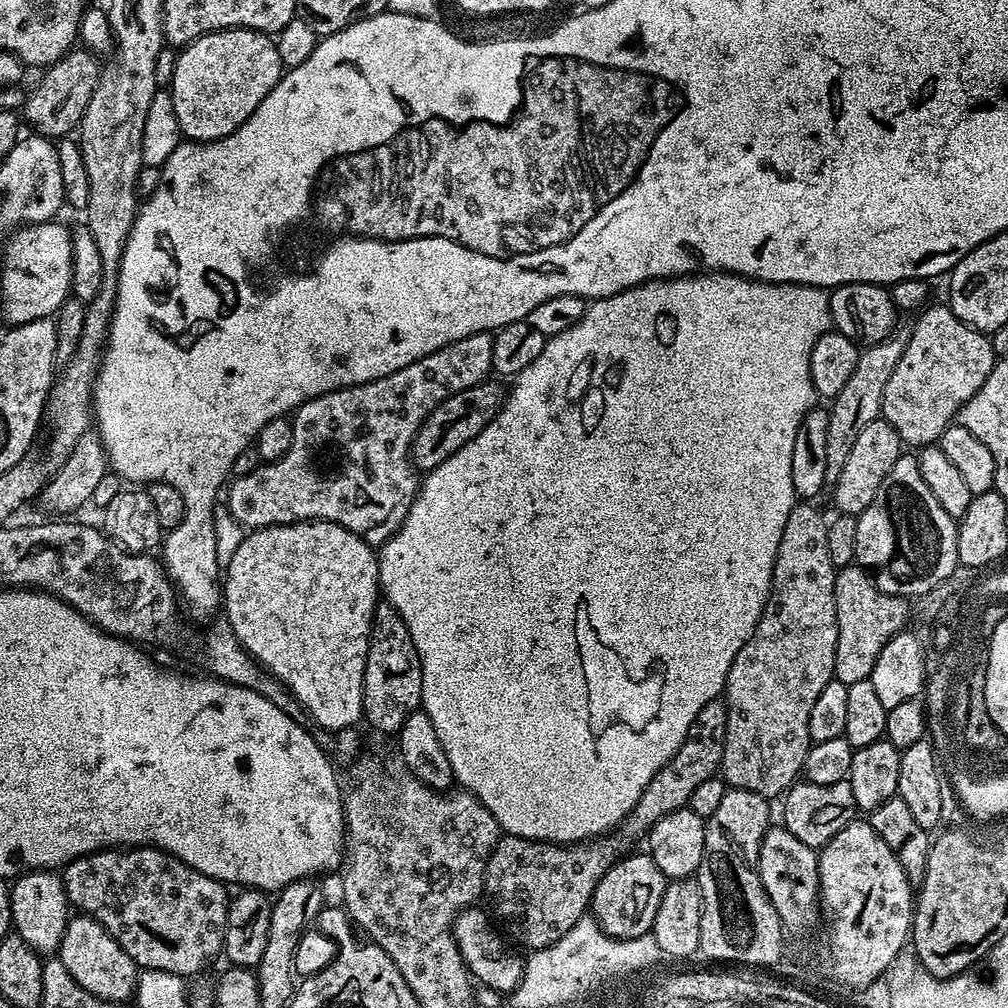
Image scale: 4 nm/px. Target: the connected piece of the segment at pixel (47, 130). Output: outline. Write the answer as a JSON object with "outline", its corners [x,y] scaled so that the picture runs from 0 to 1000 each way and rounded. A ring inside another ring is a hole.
{"outline":[[[75,46],[51,63],[45,70],[48,72],[37,81],[36,88],[27,92],[22,104],[22,115],[24,111],[33,132],[45,137],[63,137],[78,128],[81,113],[85,113],[85,105],[99,80],[101,65],[95,60],[87,48]]]}

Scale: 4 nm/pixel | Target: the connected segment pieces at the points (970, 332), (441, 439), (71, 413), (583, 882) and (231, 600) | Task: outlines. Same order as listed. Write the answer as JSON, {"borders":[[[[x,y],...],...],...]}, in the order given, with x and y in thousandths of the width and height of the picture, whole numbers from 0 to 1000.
{"borders":[[[[936,301],[918,305],[912,311],[909,321],[904,322],[905,330],[899,339],[899,347],[895,347],[895,355],[891,355],[891,363],[887,363],[887,371],[883,371],[883,379],[879,379],[873,404],[875,416],[883,419],[898,441],[925,442],[940,426],[940,422],[951,414],[953,405],[978,379],[989,354],[984,346],[983,336],[969,325],[963,325],[946,313],[944,307]]],[[[484,375],[438,398],[422,415],[409,437],[407,455],[410,465],[421,470],[430,468],[438,458],[442,458],[442,454],[446,454],[446,450],[458,446],[462,438],[469,437],[486,420],[500,402],[502,385],[495,380],[499,381],[495,376]]],[[[89,302],[91,310],[85,312],[85,319],[81,327],[81,335],[77,335],[77,347],[59,366],[46,400],[46,423],[48,419],[48,441],[44,444],[44,452],[48,456],[32,456],[25,454],[14,461],[8,469],[8,500],[12,500],[17,508],[25,503],[28,495],[35,493],[45,480],[52,475],[56,465],[61,464],[69,454],[69,446],[77,442],[77,435],[81,435],[89,427],[93,417],[91,407],[91,383],[95,375],[95,368],[99,365],[99,354],[107,339],[107,321],[111,313],[103,302]]],[[[503,827],[497,828],[496,832],[492,834],[490,843],[486,847],[484,852],[484,866],[480,869],[480,879],[482,882],[483,892],[488,892],[488,897],[492,900],[494,908],[500,912],[502,920],[508,924],[508,929],[512,933],[517,933],[524,942],[535,942],[538,940],[545,940],[550,935],[554,935],[570,919],[571,916],[577,912],[584,904],[587,896],[587,888],[589,883],[593,879],[593,875],[598,871],[599,866],[603,864],[605,860],[605,854],[608,852],[607,841],[603,835],[572,835],[570,837],[544,837],[540,833],[523,833],[517,829],[505,829]]],[[[326,516],[269,520],[266,524],[247,527],[231,554],[228,555],[228,560],[224,563],[224,570],[220,575],[220,607],[226,610],[223,611],[224,618],[230,622],[236,637],[244,644],[247,651],[286,684],[303,707],[307,706],[319,721],[326,722],[330,728],[333,728],[338,724],[348,723],[349,717],[353,713],[356,715],[361,705],[361,662],[365,652],[365,631],[369,627],[369,610],[373,607],[378,587],[377,558],[374,549],[370,541],[364,540],[355,530]]]]}

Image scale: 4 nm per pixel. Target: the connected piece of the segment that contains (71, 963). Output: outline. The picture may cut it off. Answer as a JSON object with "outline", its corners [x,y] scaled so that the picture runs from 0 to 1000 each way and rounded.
{"outline":[[[75,907],[68,912],[62,927],[58,951],[62,958],[65,958],[65,962],[69,962],[69,970],[73,970],[73,974],[77,974],[81,982],[89,982],[89,986],[97,990],[122,994],[130,993],[135,987],[137,971],[135,955],[92,909]]]}

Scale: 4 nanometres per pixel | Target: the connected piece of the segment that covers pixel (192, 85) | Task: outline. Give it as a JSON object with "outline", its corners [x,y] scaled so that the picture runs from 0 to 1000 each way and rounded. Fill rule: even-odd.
{"outline":[[[247,28],[209,32],[183,45],[176,56],[169,94],[180,132],[190,141],[219,139],[236,129],[280,74],[273,39]]]}

